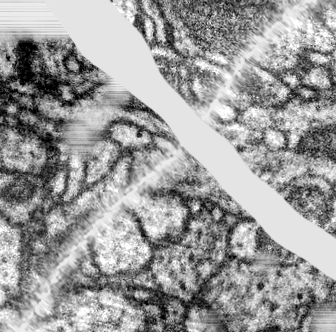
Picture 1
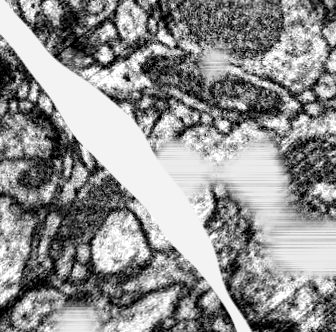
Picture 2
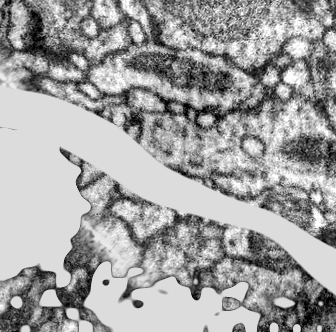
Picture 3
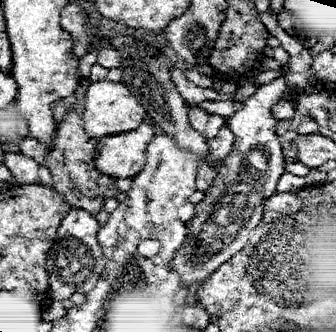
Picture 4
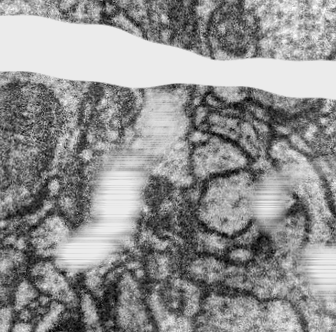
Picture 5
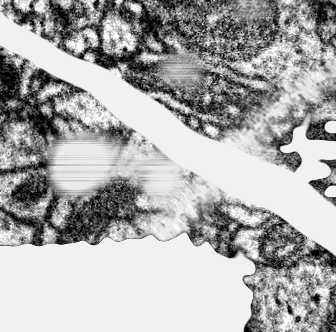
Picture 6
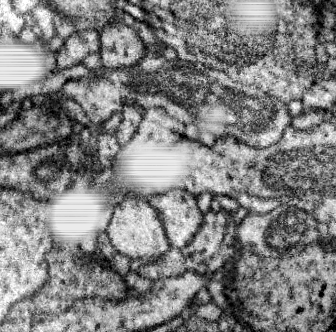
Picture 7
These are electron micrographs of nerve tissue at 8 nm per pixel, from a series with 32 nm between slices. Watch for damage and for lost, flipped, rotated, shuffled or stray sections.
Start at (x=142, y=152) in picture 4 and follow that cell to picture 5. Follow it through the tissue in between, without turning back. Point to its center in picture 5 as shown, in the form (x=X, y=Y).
(x=218, y=155)

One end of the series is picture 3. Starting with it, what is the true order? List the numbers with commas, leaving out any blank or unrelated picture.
3, 1, 4, 2, 6, 7, 5

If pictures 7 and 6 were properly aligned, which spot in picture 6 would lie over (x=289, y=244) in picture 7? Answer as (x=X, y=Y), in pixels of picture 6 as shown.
(x=285, y=254)

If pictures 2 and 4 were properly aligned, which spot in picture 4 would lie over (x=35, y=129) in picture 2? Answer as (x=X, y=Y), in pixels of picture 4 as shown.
(x=244, y=59)

